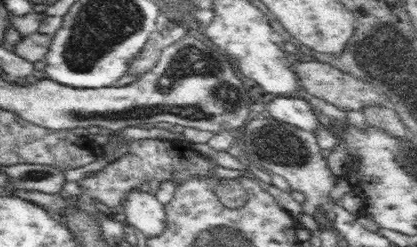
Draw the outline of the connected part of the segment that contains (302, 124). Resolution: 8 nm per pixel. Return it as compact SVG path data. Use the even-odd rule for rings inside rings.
M269 96L265 102L265 110L271 118L299 126L301 130L315 132L321 124L311 112L311 104L305 98L283 98L283 96Z

